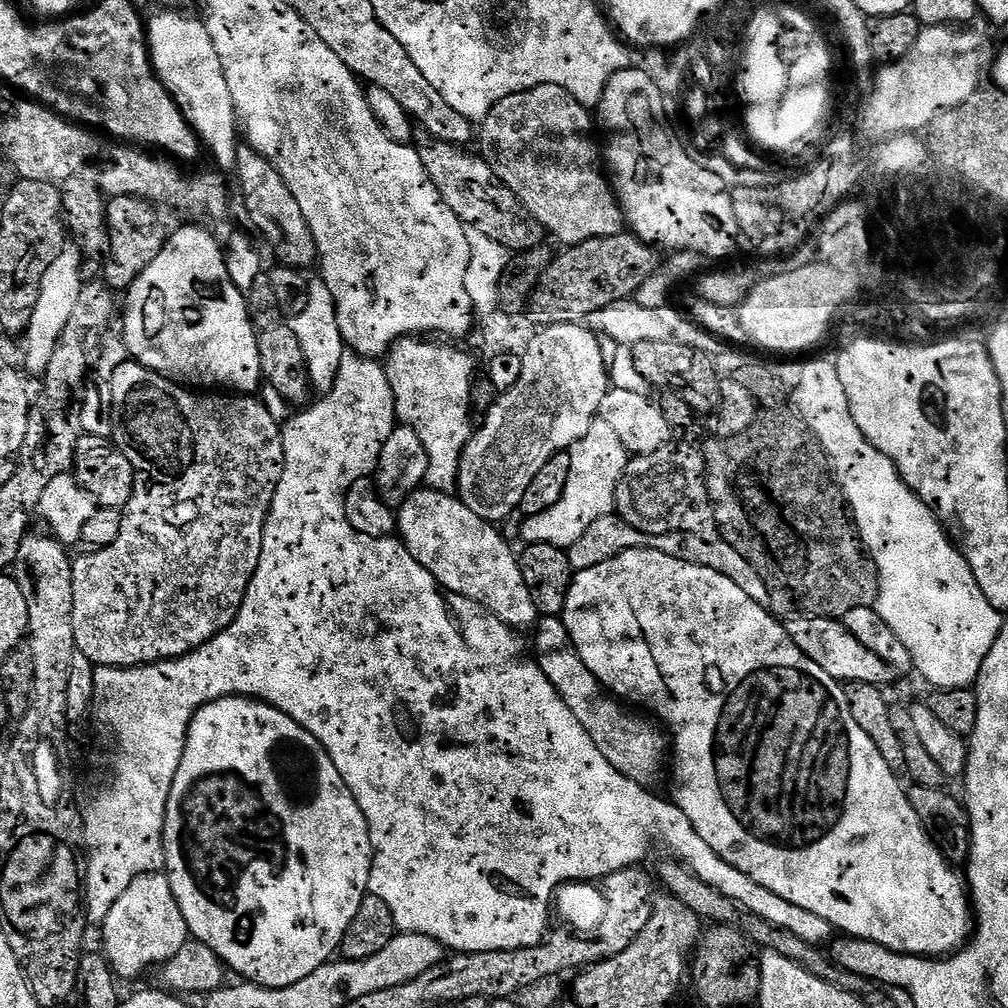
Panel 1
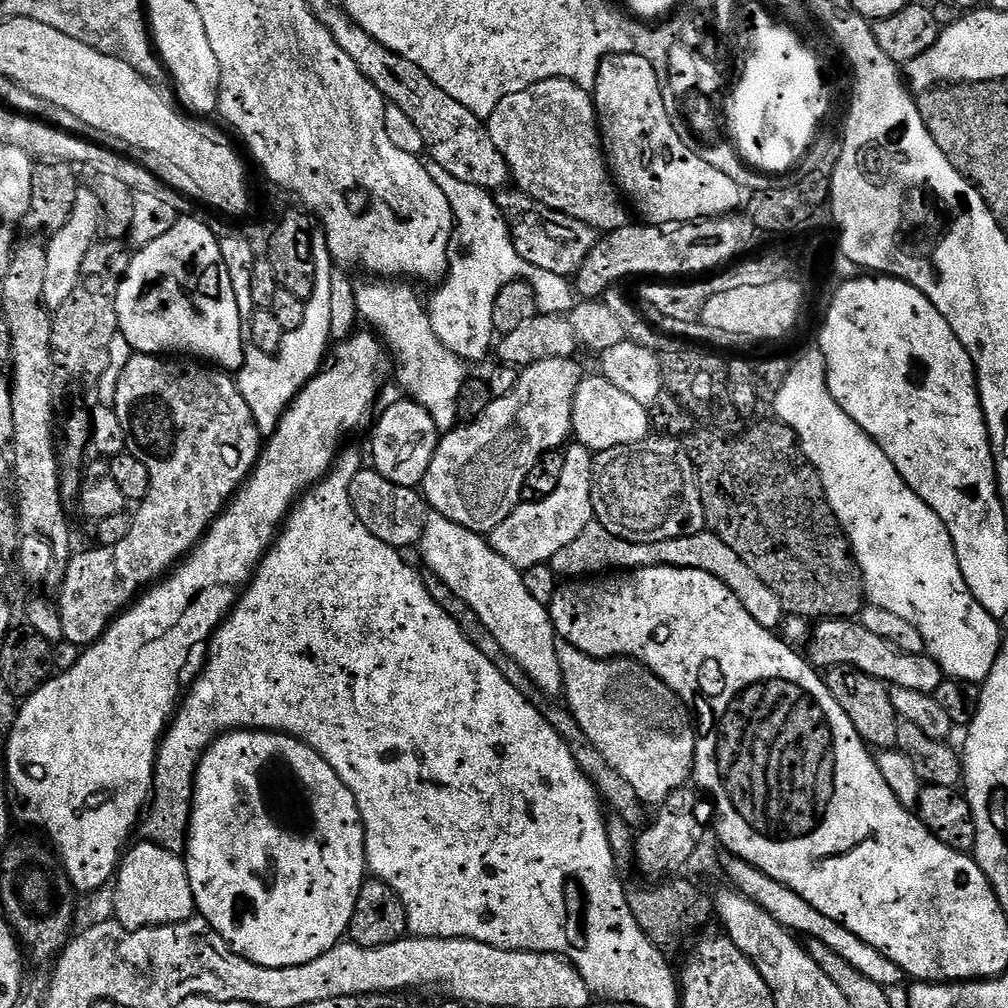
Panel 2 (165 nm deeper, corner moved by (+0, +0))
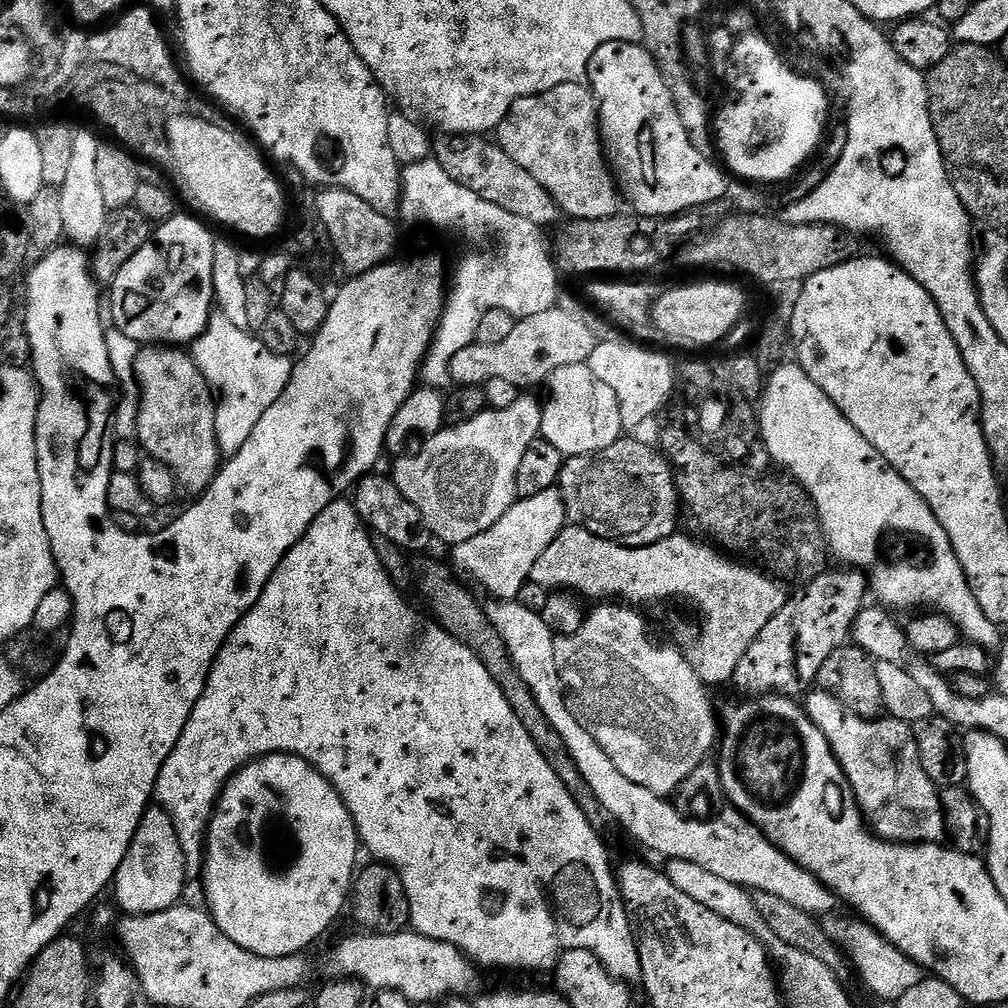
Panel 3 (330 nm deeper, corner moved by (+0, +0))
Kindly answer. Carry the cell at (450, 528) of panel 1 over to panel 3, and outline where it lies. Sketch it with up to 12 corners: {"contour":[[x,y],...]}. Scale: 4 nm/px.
{"contour":[[486,611],[598,802],[642,847],[817,918],[836,893],[735,808],[691,820],[569,708],[543,615]]}

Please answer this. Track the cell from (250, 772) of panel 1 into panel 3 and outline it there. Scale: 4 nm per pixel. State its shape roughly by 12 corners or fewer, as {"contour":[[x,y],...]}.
{"contour":[[261,756],[224,785],[204,888],[220,932],[303,953],[362,845],[332,783]]}

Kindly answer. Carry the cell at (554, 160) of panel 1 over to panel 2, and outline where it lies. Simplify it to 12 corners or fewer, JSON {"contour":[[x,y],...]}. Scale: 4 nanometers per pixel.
{"contour":[[550,78],[486,123],[519,191],[600,234],[629,209],[589,89]]}

